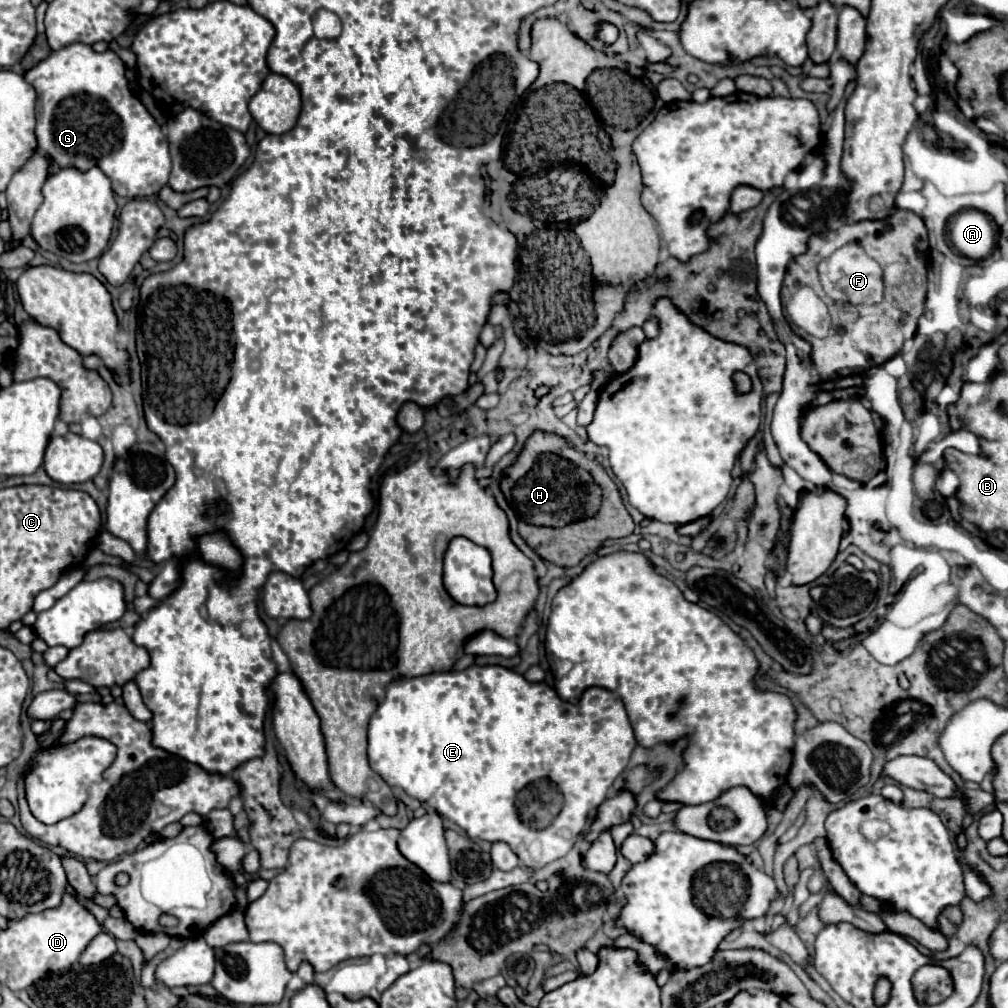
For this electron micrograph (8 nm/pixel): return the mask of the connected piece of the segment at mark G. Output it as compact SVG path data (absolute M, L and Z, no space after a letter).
M85 43L53 51L25 73L37 91L37 143L59 167L87 171L97 165L121 197L153 197L169 181L171 157L167 137L137 97L129 91L125 65L111 49L95 53Z

